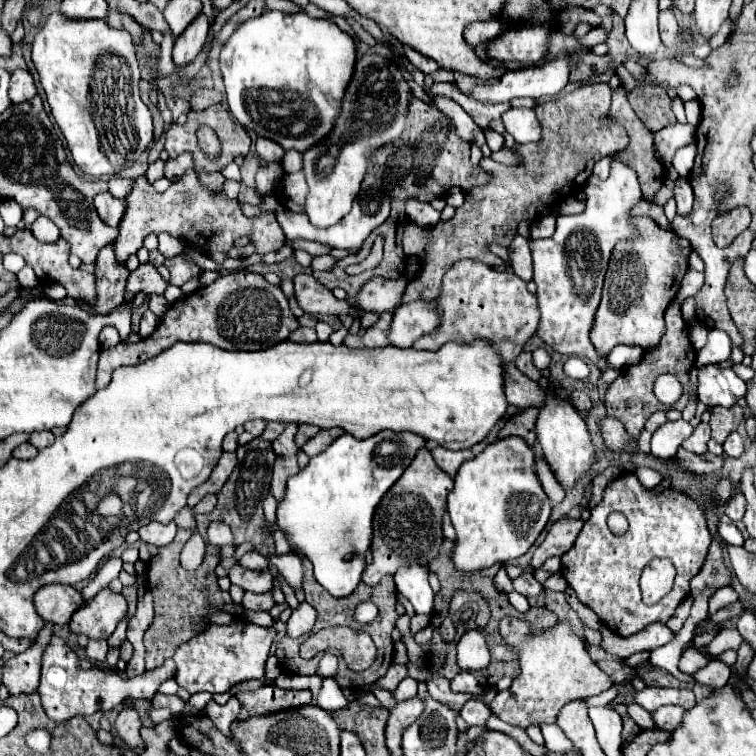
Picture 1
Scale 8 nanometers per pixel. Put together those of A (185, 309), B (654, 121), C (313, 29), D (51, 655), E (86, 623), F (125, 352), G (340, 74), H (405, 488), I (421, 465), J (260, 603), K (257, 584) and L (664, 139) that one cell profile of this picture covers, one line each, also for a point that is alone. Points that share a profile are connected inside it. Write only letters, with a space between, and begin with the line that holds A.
A F
B
C G
D
E
H I
J
K
L

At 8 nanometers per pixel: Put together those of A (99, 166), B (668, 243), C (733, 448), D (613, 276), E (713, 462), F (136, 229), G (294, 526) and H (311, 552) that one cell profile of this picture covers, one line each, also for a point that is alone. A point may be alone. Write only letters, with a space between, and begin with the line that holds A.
A
B D
C
E
F
G H

